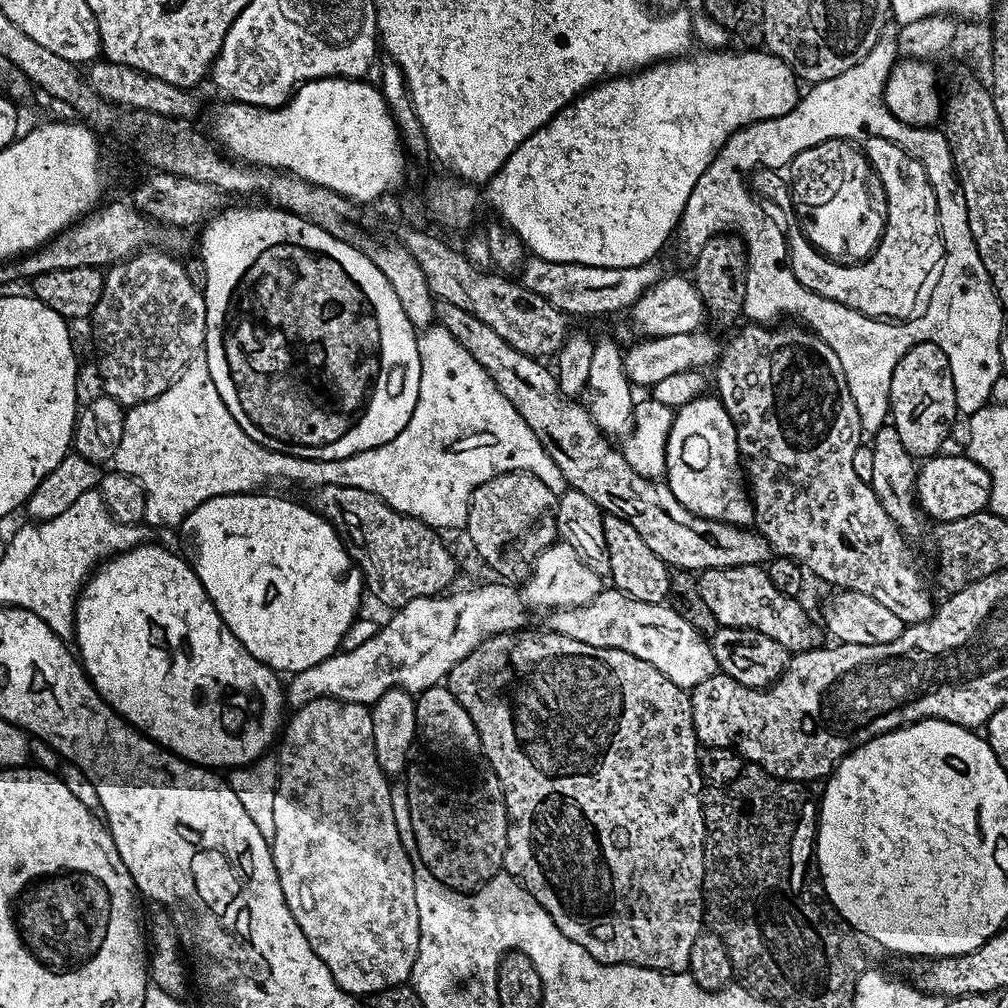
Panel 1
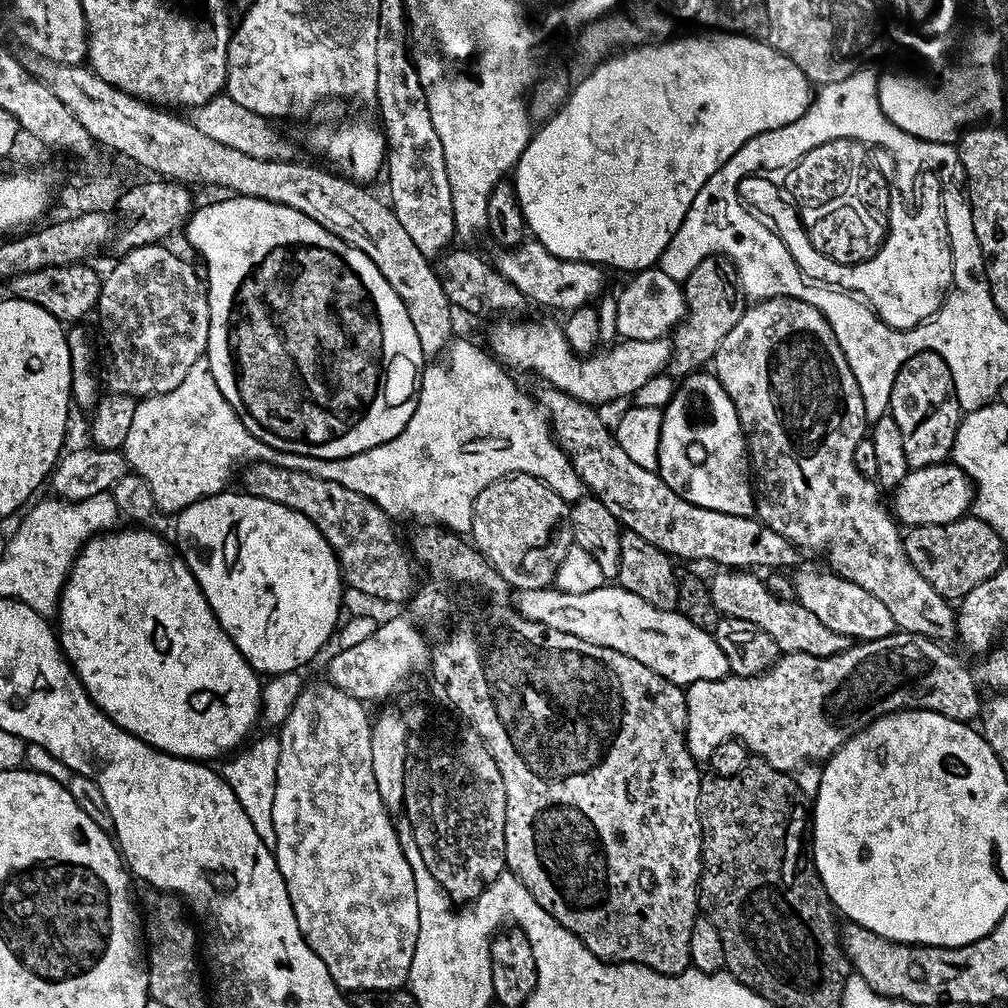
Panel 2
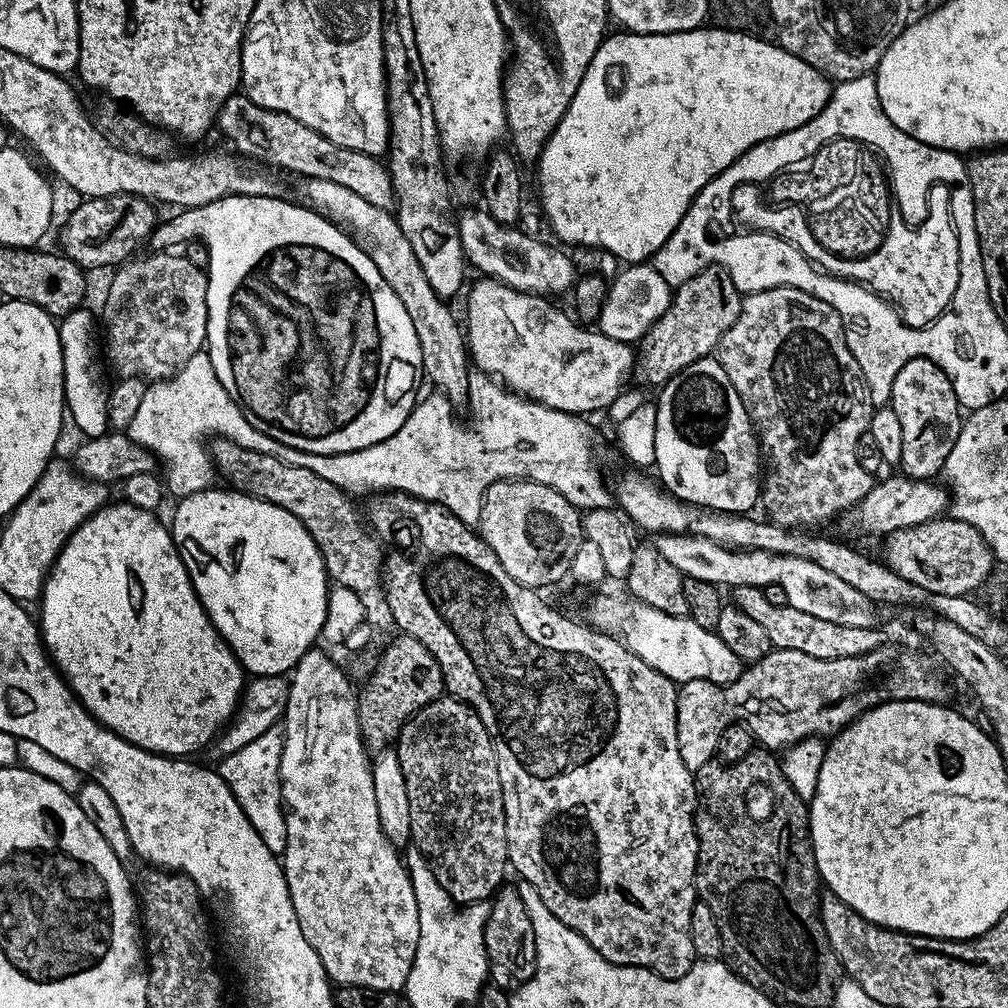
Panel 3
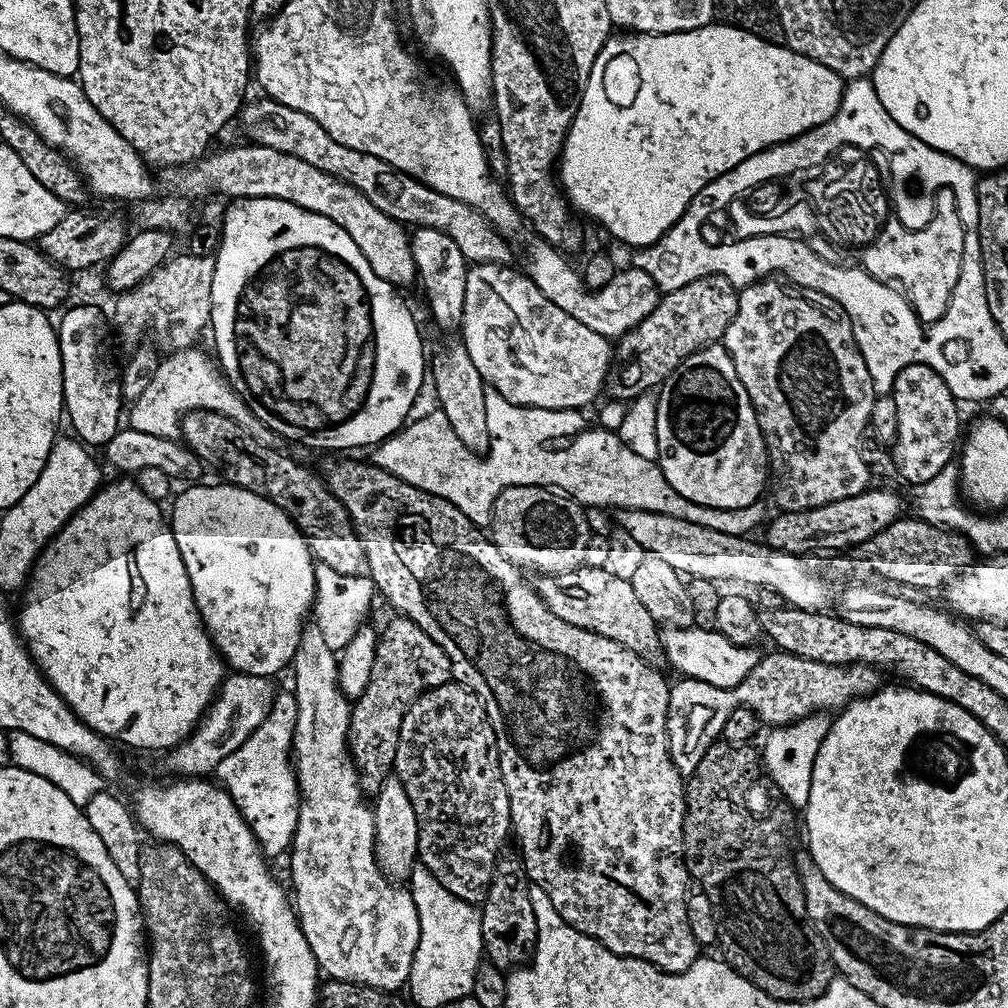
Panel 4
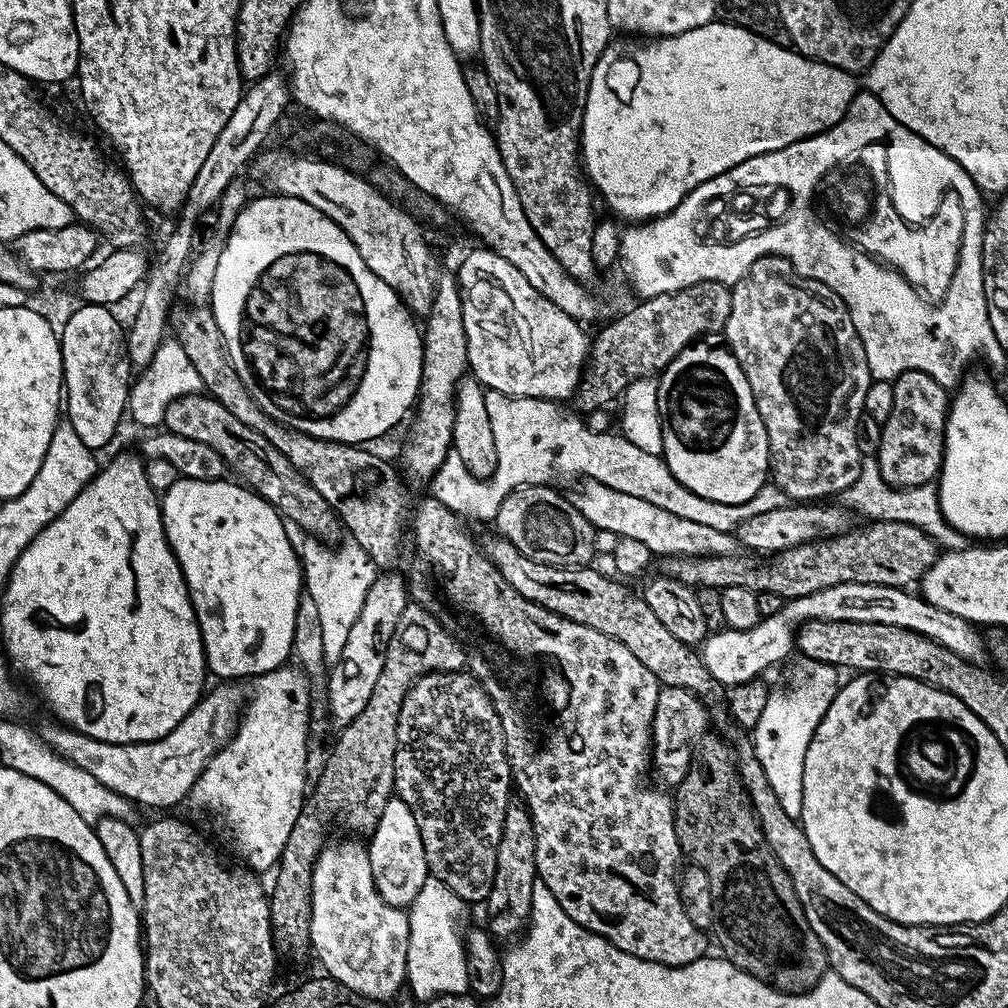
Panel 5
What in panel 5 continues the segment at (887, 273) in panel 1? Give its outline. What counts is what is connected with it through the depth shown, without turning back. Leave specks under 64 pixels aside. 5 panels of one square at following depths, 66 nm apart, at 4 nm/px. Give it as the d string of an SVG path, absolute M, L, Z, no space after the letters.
M882 190L877 196L875 193L870 211L859 225L859 247L889 269L899 272L929 301L939 302L948 293L954 270L960 261L963 225L964 207L957 192L945 191L937 212L924 224L908 224L895 210L890 192Z

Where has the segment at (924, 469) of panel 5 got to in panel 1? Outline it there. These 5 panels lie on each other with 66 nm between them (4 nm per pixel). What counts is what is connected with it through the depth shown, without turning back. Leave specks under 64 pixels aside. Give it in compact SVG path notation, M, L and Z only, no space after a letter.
M928 340L921 344L915 344L894 366L894 374L890 378L890 394L888 395L890 405L890 424L898 430L898 438L902 438L902 446L914 458L927 458L937 455L952 428L952 423L958 419L956 411L956 384L948 369L948 355L941 350L937 344Z

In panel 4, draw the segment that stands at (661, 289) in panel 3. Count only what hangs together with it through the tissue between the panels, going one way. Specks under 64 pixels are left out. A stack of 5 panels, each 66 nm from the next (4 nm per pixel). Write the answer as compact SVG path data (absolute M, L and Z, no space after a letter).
M528 234L524 240L524 252L528 255L528 268L526 274L558 306L558 310L566 310L570 318L578 318L582 326L590 326L594 334L602 334L609 338L619 338L627 334L654 306L661 298L661 289L657 288L656 283L650 274L646 274L640 268L629 266L628 269L617 271L616 276L607 282L601 289L592 291L584 284L583 275L576 272L567 264L565 253L557 250L554 245L548 243L543 236Z

